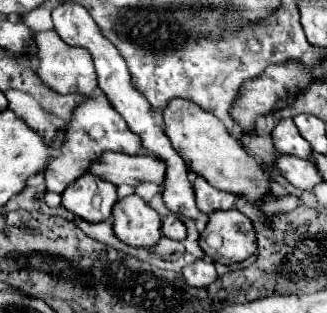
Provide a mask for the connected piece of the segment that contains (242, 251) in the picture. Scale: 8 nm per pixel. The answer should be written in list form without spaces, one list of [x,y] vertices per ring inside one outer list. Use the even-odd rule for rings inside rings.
[[[237,209],[215,211],[199,237],[207,257],[221,265],[245,261],[257,249],[257,237],[251,221]]]

